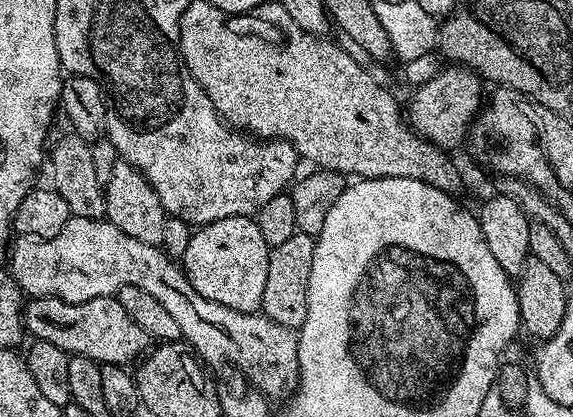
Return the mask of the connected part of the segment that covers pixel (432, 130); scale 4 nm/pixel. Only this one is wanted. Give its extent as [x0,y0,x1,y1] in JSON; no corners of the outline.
[408,66,483,150]

